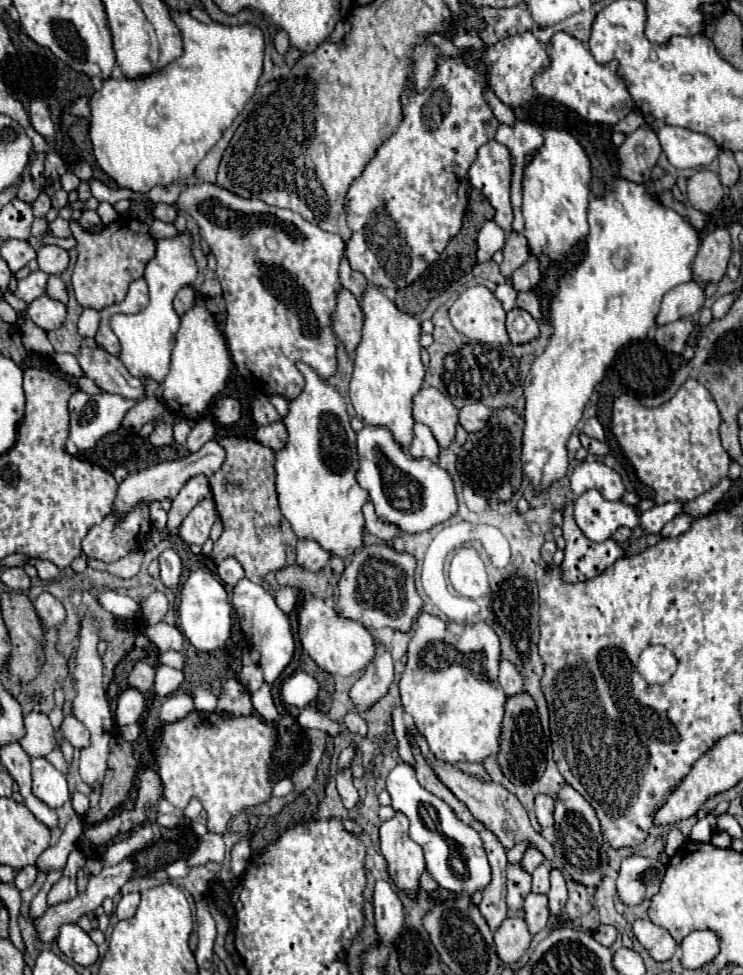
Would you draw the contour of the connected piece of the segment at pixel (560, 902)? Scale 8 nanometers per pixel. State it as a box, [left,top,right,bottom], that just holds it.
[546,870,568,924]

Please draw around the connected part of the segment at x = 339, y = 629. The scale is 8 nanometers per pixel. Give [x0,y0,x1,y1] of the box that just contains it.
[298,594,376,676]

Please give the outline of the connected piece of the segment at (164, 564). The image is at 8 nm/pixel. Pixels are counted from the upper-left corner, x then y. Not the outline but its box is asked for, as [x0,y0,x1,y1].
[158,548,182,588]

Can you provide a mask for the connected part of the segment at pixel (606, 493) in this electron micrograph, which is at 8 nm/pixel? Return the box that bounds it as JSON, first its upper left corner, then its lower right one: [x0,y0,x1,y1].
[570,462,626,500]

